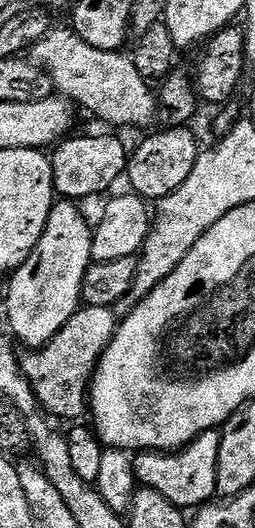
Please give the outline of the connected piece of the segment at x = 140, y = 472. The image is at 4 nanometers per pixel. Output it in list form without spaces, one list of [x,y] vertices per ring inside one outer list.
[[[206,431],[178,451],[140,451],[134,456],[135,478],[142,486],[157,489],[165,501],[180,509],[198,509],[216,498],[219,431]]]

